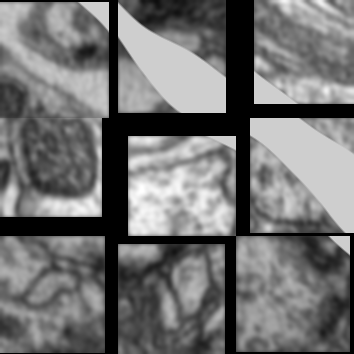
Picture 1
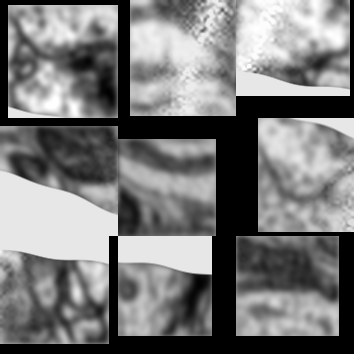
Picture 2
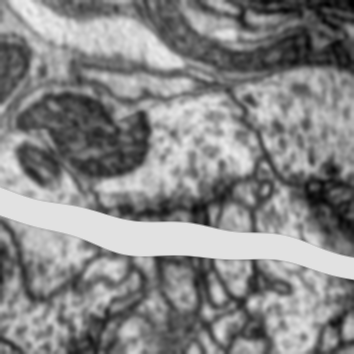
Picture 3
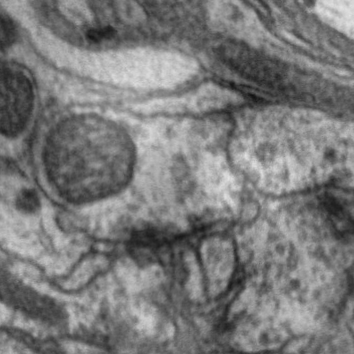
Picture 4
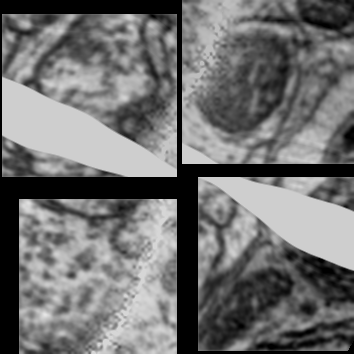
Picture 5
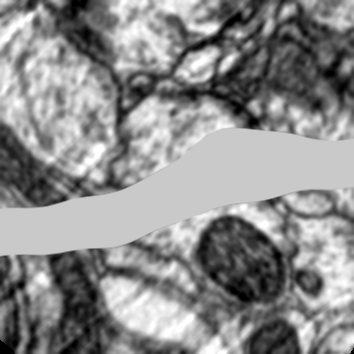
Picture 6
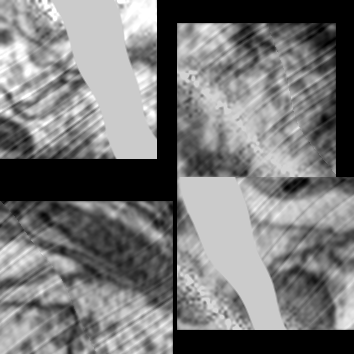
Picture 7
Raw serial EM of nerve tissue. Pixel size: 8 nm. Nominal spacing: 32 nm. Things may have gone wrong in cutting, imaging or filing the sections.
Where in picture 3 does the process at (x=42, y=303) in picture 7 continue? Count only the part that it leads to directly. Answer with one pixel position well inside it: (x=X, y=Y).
(x=130, y=87)

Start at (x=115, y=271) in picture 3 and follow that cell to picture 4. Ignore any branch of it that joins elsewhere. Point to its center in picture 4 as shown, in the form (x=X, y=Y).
(x=85, y=272)

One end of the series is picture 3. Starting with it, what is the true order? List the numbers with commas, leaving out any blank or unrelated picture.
3, 2, 6, 1, 4, 7, 5

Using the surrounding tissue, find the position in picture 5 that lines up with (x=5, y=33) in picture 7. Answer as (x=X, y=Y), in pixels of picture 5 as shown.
(x=250, y=5)

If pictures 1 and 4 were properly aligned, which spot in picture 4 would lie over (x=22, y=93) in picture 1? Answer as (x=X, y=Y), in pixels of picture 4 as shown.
(x=30, y=81)

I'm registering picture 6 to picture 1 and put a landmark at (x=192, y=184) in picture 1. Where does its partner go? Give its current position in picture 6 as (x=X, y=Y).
(x=149, y=162)

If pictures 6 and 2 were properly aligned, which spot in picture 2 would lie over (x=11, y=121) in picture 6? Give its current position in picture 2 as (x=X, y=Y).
(x=304, y=298)

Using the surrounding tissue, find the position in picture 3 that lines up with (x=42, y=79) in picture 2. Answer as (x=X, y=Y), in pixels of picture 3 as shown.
(x=278, y=205)

